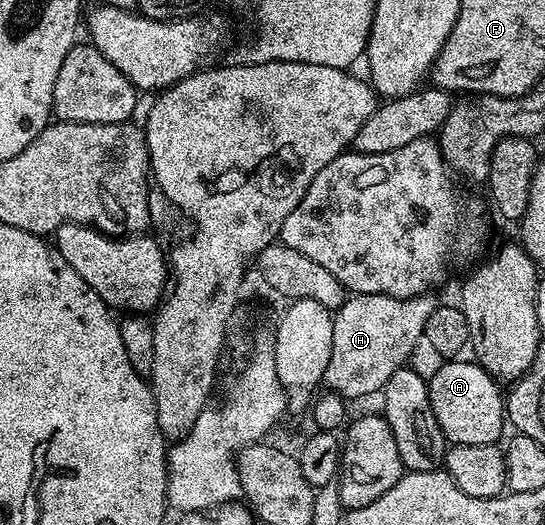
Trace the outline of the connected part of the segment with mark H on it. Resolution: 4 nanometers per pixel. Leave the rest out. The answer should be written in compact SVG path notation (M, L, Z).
M371 293L370 295L350 294L345 304L333 316L334 333L332 334L331 361L327 364L324 386L334 391L346 401L361 399L364 395L384 392L387 381L391 381L391 373L410 362L417 342L421 343L425 326L431 313L436 311L439 299L436 294L426 293L410 299L396 299L390 295Z

